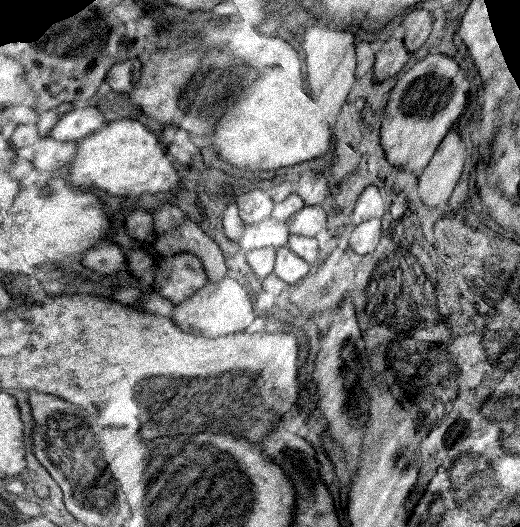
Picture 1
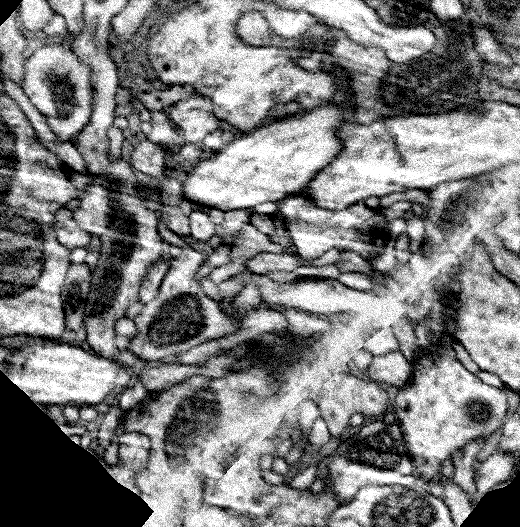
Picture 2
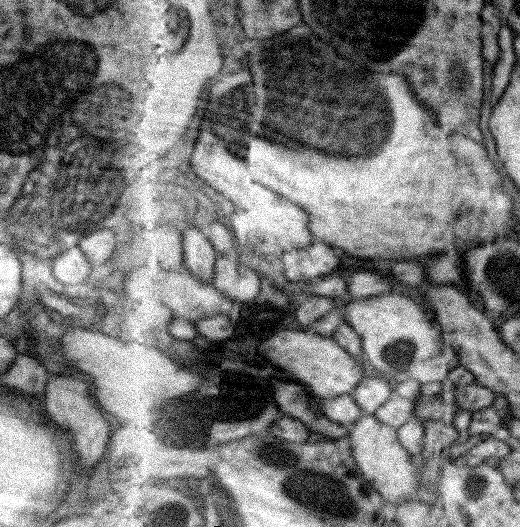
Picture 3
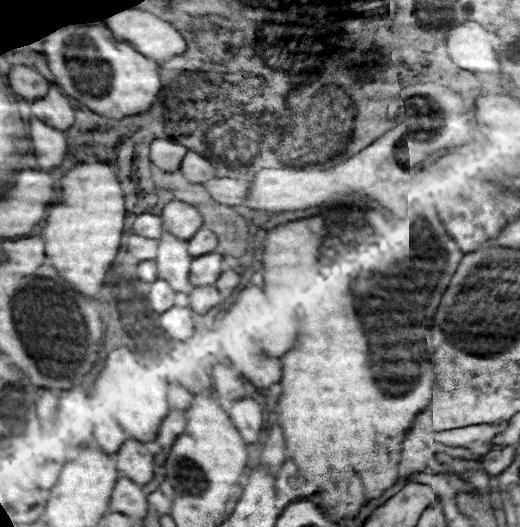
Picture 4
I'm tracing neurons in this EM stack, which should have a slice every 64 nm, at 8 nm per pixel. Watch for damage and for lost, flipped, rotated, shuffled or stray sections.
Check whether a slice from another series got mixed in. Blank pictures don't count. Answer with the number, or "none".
2

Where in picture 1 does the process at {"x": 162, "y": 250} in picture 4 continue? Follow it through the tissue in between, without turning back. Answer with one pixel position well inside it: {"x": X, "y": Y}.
{"x": 271, "y": 231}

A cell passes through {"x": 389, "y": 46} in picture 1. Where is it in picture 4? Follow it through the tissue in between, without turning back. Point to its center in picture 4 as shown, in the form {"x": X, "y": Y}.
{"x": 54, "y": 109}

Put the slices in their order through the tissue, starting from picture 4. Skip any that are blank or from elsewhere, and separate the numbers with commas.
4, 3, 1

